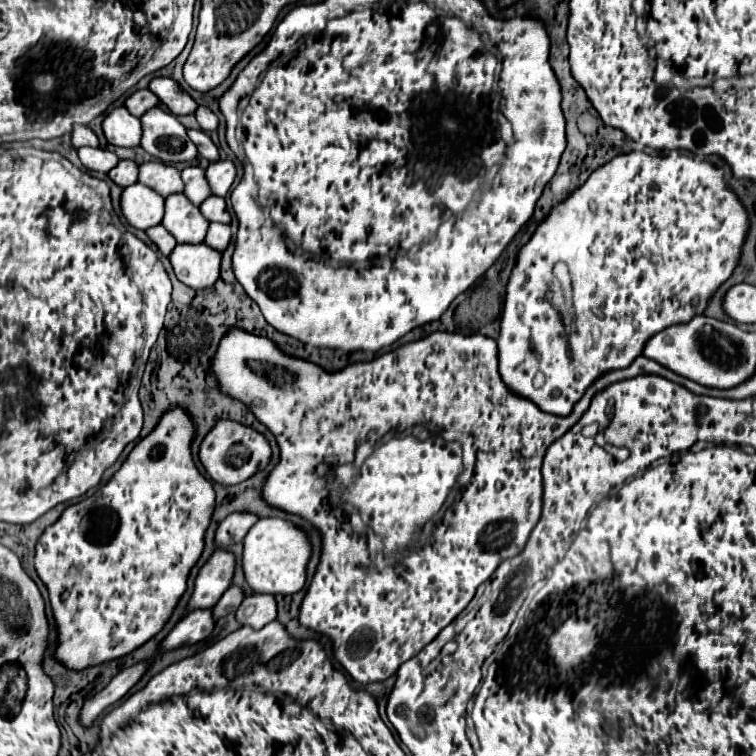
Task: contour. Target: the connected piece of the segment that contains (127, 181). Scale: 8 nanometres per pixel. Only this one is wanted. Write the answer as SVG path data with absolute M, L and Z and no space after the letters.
M121 161L117 167L113 167L109 171L111 181L115 181L119 187L129 187L133 183L137 183L139 177L139 165L135 161Z

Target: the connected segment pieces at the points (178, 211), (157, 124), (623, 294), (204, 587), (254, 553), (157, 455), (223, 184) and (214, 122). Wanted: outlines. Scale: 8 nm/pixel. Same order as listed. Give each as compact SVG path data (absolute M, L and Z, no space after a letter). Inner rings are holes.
M175 193L165 199L163 227L177 239L177 243L203 243L209 221L183 193Z
M161 107L147 111L141 117L143 137L141 147L161 159L163 163L187 163L197 157L195 143L187 137L187 129L177 121L177 117Z
M631 151L613 157L595 169L587 181L561 203L553 205L517 253L515 267L507 281L497 337L503 383L511 393L533 401L541 411L567 417L595 379L613 369L629 367L653 335L671 325L689 323L695 315L703 315L713 293L733 275L749 229L747 209L725 183L723 171L713 163L681 155L679 151L663 155ZM557 261L569 267L573 279L577 317L571 333L563 325L557 309L547 301L547 283ZM537 373L545 375L545 385L541 387L533 385Z
M217 551L205 563L195 579L195 591L189 601L191 609L207 609L213 607L221 595L229 589L235 575L235 555L231 551Z
M267 517L253 525L243 543L243 571L251 589L257 593L293 595L305 587L307 563L311 559L311 541L303 529L295 527L291 521Z
M187 407L163 413L157 427L141 439L121 469L91 497L67 507L35 545L35 571L49 589L57 623L55 661L71 671L83 671L121 659L153 639L173 615L193 565L205 549L205 531L215 509L213 483L205 479L191 455L195 421Z
M217 161L217 163L211 163L207 167L207 181L209 181L209 187L215 195L219 197L225 197L227 191L231 189L233 181L237 177L237 167L233 161Z
M199 107L195 111L195 117L197 117L197 121L199 121L203 131L215 131L219 127L219 119L217 119L217 115L209 107Z

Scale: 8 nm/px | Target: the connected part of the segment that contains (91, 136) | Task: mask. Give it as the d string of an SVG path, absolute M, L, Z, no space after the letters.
M75 125L71 137L73 137L71 141L73 141L73 147L75 147L75 149L85 147L85 145L91 145L91 147L97 147L97 145L99 145L97 135L95 135L89 127L85 127L85 125Z

